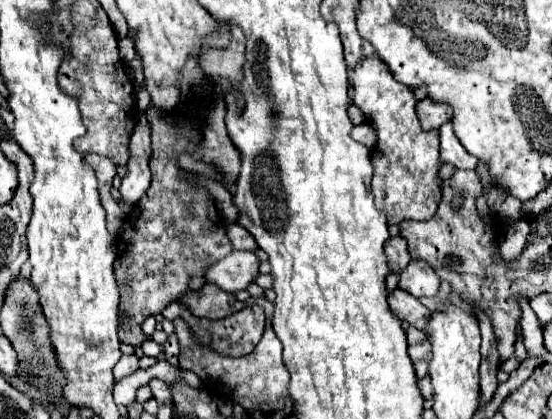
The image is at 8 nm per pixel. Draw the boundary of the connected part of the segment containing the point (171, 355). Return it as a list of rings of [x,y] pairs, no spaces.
[[[170,335],[166,339],[166,343],[162,345],[164,353],[166,353],[166,359],[172,363],[172,365],[178,365],[178,353],[180,353],[180,345],[178,345],[178,339],[176,335]]]

